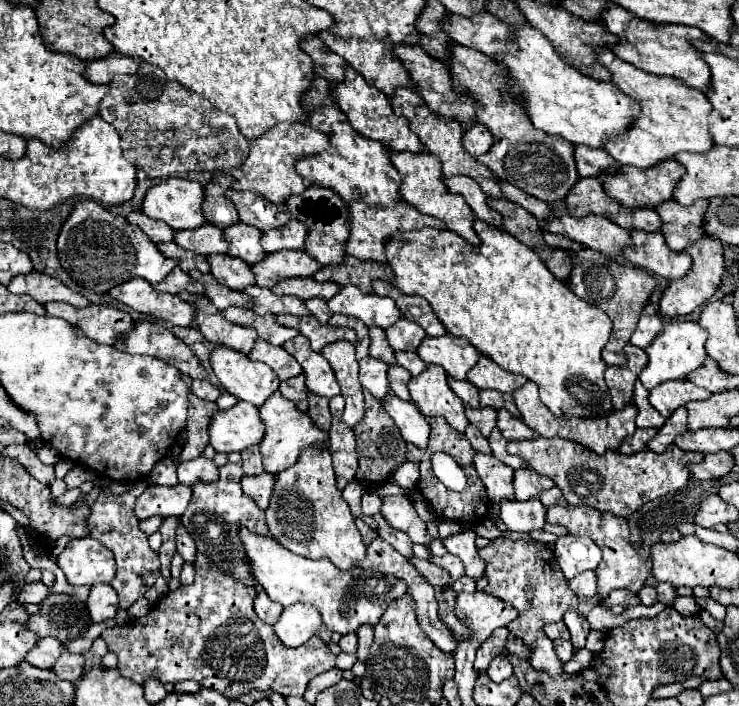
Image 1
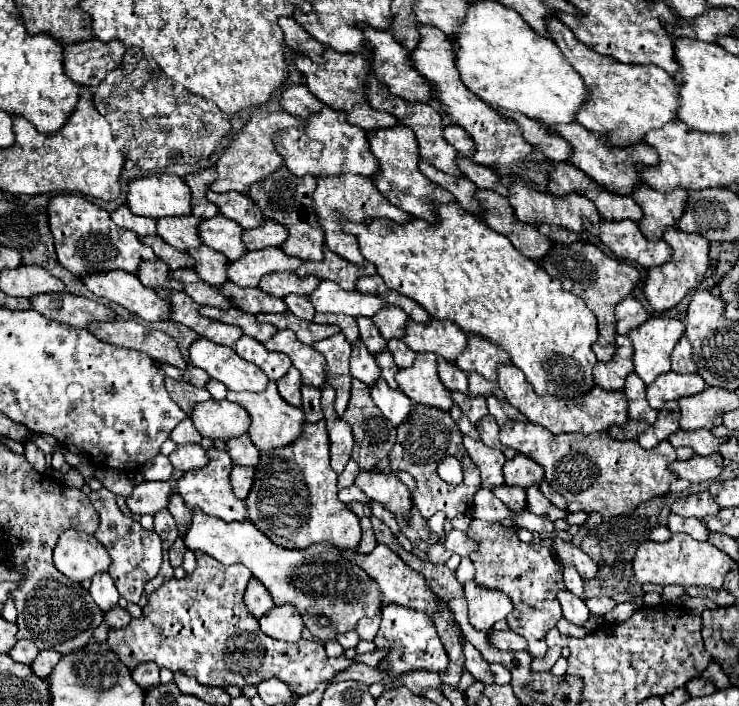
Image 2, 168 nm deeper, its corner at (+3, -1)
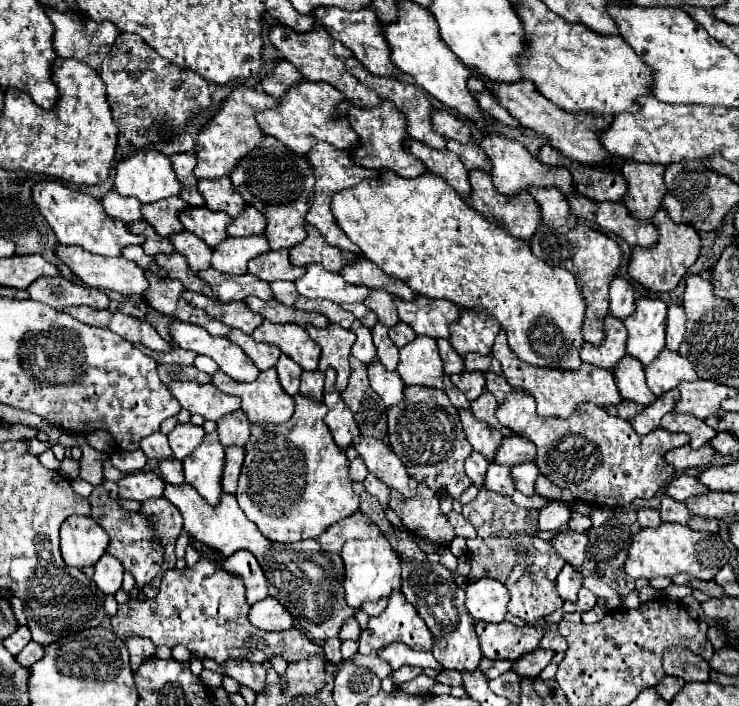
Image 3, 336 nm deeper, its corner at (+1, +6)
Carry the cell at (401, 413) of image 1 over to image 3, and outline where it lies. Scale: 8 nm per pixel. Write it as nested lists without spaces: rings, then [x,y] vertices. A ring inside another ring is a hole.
[[[375,359],[371,361],[371,365],[367,365],[367,373],[373,391],[385,401],[385,405],[395,405],[403,399],[405,383],[401,381],[397,371],[387,371],[383,363]]]

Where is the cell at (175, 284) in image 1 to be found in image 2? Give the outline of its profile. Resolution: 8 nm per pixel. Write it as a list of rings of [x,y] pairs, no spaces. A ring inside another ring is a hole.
[[[143,262],[139,266],[139,274],[137,278],[141,280],[141,284],[145,284],[147,288],[169,288],[169,266],[165,262]]]

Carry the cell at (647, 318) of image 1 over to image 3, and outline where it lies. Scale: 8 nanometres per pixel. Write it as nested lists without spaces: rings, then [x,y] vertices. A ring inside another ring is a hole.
[[[613,277],[609,283],[609,311],[615,317],[625,319],[633,313],[633,309],[635,309],[635,293],[631,283],[623,277]]]

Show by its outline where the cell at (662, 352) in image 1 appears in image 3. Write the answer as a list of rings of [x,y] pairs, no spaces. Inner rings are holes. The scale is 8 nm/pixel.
[[[639,297],[635,311],[623,321],[627,327],[627,353],[649,365],[665,347],[667,305],[661,299]]]

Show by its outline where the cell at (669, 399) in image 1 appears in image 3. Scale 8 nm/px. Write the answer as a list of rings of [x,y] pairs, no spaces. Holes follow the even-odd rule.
[[[667,347],[663,349],[663,353],[659,353],[659,357],[655,361],[651,361],[651,365],[645,367],[645,375],[647,375],[649,389],[657,397],[661,397],[665,391],[677,387],[679,381],[697,379],[693,365],[685,357],[681,357],[677,351],[671,353]]]

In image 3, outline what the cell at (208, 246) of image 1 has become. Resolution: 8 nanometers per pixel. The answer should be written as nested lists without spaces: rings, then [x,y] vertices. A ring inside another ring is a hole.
[[[167,197],[163,201],[155,201],[151,205],[143,205],[143,219],[161,235],[169,237],[171,233],[183,231],[177,215],[189,205],[181,197]]]

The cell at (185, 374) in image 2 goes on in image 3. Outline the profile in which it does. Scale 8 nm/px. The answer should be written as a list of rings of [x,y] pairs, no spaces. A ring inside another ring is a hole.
[[[173,349],[169,353],[149,353],[153,359],[157,359],[157,363],[177,363],[177,365],[193,365],[197,353],[191,353],[191,351],[185,351],[185,349]]]

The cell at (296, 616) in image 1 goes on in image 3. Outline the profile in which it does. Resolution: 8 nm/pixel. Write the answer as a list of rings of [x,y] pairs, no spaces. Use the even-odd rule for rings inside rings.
[[[273,597],[255,603],[249,611],[249,621],[263,631],[285,631],[293,627],[291,613]]]

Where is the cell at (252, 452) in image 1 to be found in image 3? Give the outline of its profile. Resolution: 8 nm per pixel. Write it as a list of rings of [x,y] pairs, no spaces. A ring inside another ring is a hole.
[[[237,409],[235,413],[227,413],[227,417],[223,417],[223,421],[217,423],[217,433],[223,447],[229,447],[229,445],[243,447],[249,441],[247,415],[241,409]]]

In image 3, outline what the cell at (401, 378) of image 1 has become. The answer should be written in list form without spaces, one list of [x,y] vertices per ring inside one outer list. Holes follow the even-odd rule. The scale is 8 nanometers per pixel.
[[[377,323],[373,329],[373,341],[375,341],[375,347],[377,347],[377,357],[379,361],[389,369],[389,371],[395,371],[397,367],[397,361],[399,361],[399,349],[395,347],[395,343],[389,339],[387,335],[387,327],[383,323]]]

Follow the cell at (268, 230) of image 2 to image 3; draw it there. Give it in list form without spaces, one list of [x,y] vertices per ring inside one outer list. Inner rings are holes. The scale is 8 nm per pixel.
[[[251,205],[239,213],[239,217],[233,217],[231,225],[227,225],[227,231],[231,237],[249,237],[249,235],[263,235],[267,221],[265,217]]]

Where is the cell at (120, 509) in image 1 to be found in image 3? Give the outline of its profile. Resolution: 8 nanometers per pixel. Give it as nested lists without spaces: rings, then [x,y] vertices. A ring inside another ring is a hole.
[[[97,485],[93,489],[89,501],[91,501],[91,517],[99,525],[103,525],[103,529],[109,533],[109,547],[107,547],[107,551],[113,557],[117,557],[127,571],[133,573],[133,577],[137,581],[137,589],[141,589],[147,581],[153,581],[153,577],[161,569],[163,549],[161,549],[159,543],[153,543],[153,529],[149,527],[147,519],[141,517],[139,513],[131,513],[131,511],[121,509],[119,503],[107,495],[103,485]]]

